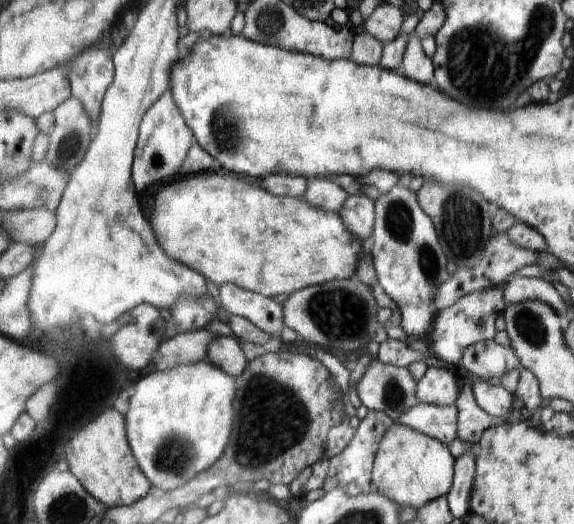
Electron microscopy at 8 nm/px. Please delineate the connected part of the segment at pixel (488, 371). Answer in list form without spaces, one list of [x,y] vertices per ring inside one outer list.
[[[494,340],[469,345],[462,354],[460,367],[483,380],[502,377],[508,370],[520,366],[512,347],[501,346]]]

